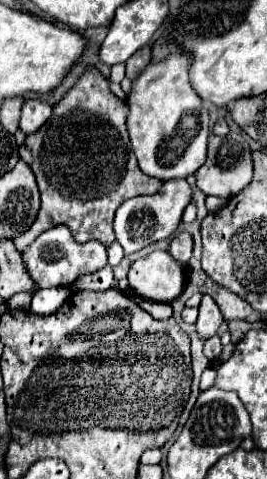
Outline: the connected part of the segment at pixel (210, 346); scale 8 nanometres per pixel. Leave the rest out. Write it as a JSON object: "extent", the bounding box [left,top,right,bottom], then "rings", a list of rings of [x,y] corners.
{"extent":[203,336,221,362],"rings":[[[213,336],[213,338],[205,340],[203,354],[205,354],[211,362],[215,362],[215,360],[219,358],[219,354],[221,354],[221,340],[219,340],[219,336]]]}

